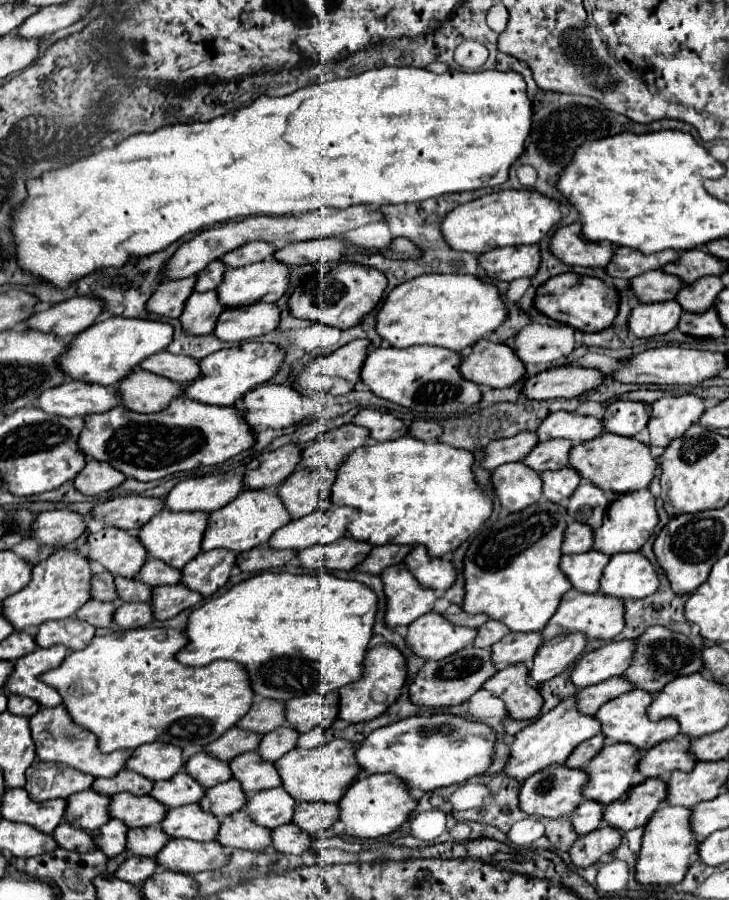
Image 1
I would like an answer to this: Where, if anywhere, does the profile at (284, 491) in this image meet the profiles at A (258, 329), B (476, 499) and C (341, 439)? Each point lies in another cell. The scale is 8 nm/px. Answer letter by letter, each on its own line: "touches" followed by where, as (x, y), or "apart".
A: apart
B: touches (330, 489)
C: touches (317, 468)

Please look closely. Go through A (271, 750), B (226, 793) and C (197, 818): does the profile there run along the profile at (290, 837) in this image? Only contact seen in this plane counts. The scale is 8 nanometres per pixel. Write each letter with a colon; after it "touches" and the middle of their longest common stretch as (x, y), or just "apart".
A: apart
B: apart
C: apart

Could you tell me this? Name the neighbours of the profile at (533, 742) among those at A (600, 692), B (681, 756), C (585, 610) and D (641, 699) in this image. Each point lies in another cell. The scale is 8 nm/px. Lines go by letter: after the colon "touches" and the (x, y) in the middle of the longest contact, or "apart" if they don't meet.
A: touches (579, 709)
B: apart
C: apart
D: touches (599, 723)

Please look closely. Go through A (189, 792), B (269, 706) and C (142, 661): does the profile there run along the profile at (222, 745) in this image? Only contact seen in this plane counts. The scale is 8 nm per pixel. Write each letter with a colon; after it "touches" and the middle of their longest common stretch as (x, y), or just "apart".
A: apart
B: touches (249, 730)
C: touches (219, 736)

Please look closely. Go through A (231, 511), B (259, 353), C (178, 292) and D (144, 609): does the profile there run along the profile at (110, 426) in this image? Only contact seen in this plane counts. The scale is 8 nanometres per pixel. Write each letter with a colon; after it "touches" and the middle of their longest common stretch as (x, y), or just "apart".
A: apart
B: touches (206, 402)
C: apart
D: apart

